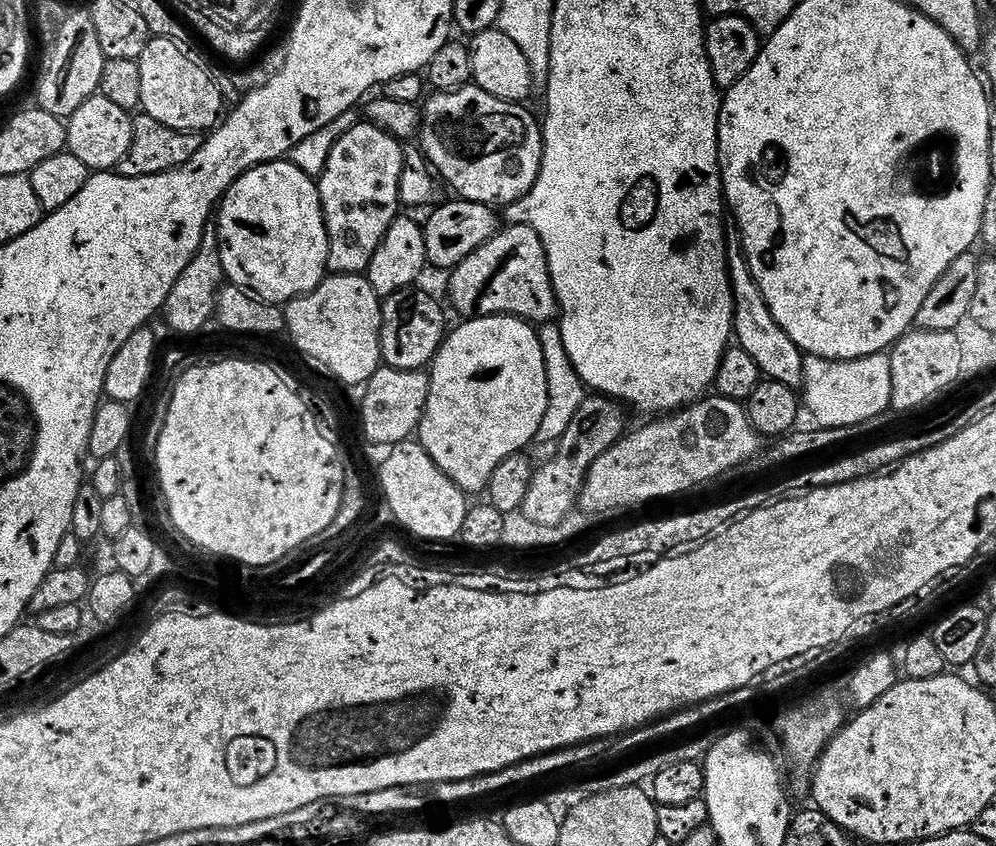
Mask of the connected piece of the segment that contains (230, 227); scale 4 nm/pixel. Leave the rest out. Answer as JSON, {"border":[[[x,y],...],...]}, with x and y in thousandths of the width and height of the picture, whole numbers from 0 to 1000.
{"border":[[[289,187],[284,189],[272,189],[270,194],[261,194],[258,199],[252,199],[250,203],[244,203],[233,219],[229,221],[224,236],[219,242],[219,260],[221,255],[221,270],[219,268],[219,283],[221,285],[221,311],[225,313],[226,323],[234,326],[239,335],[245,336],[250,331],[253,340],[261,350],[269,355],[282,355],[288,357],[296,355],[308,346],[314,345],[327,329],[330,320],[329,311],[329,268],[325,261],[325,245],[321,238],[321,225],[318,214],[299,196],[293,194]]]}

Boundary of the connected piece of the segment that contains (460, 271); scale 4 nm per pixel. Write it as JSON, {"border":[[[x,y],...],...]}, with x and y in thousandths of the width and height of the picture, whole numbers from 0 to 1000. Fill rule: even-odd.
{"border":[[[514,265],[508,272],[503,271],[459,313],[453,326],[454,359],[466,376],[505,370],[510,357],[513,357],[511,368],[515,372],[534,381],[559,372],[558,344],[554,340],[548,296],[540,277],[529,265]]]}

